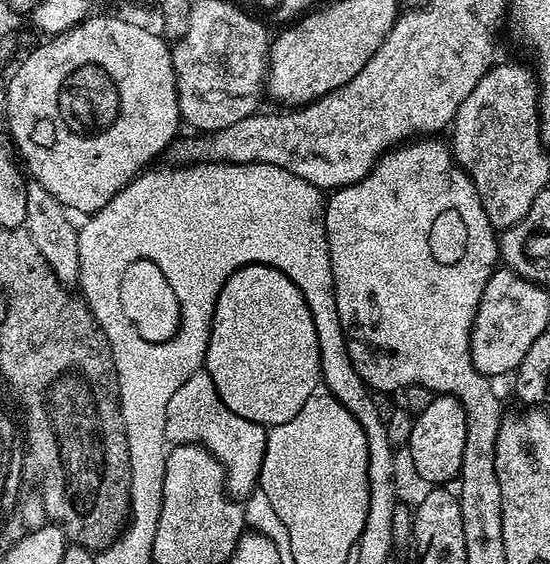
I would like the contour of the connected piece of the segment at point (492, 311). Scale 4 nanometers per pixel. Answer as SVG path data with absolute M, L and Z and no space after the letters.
M508 268L495 269L474 316L470 332L470 354L473 367L491 379L498 375L511 374L524 359L529 345L518 345L518 276Z

